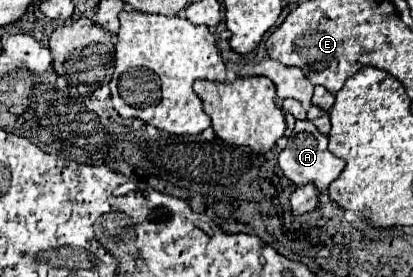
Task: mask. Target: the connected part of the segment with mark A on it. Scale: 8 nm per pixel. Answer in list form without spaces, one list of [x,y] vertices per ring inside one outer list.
[[[296,121],[296,127],[294,127],[292,135],[288,137],[288,147],[278,155],[278,165],[280,165],[282,173],[286,175],[286,179],[290,179],[294,185],[312,183],[312,185],[316,185],[318,191],[326,191],[328,185],[344,169],[342,159],[334,157],[328,151],[328,137],[324,137],[314,127],[314,123],[310,123],[310,121]]]

